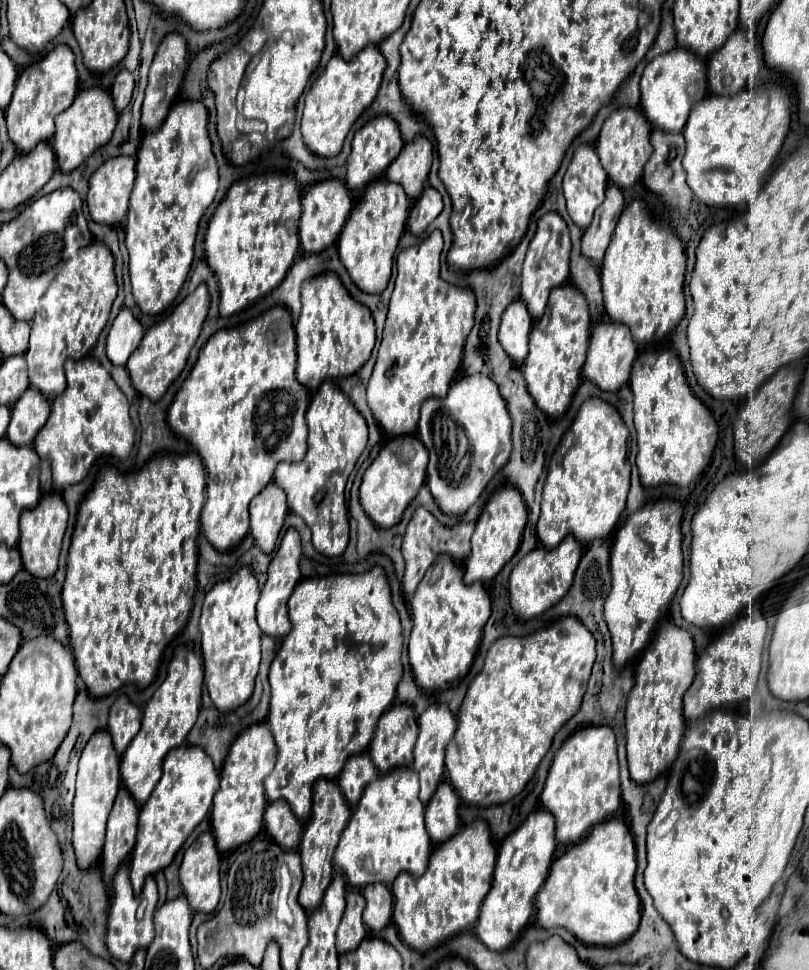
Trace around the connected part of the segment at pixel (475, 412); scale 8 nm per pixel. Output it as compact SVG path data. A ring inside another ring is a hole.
M470 375L452 383L444 399L426 399L418 423L418 437L430 453L428 487L440 509L462 515L480 497L494 473L512 451L510 415L496 383L486 375Z

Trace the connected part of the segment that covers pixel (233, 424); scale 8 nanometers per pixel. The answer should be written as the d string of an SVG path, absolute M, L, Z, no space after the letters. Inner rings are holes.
M272 307L252 323L238 329L214 333L200 349L188 379L168 409L168 423L174 433L186 437L202 457L208 471L208 503L202 509L202 529L218 551L236 547L250 529L250 501L274 477L280 461L300 461L306 453L304 413L310 405L310 391L296 379L296 335L292 315L286 307Z

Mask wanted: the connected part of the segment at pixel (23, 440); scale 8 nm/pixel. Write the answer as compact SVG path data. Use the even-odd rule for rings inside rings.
M30 387L28 391L24 391L18 403L12 405L12 419L6 437L14 445L32 445L36 433L44 427L48 415L50 415L48 399L44 399L40 391Z

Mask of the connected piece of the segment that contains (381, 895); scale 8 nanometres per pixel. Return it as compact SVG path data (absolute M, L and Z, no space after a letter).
M372 883L372 887L364 887L362 891L366 899L366 909L364 909L364 923L372 931L384 929L390 919L392 919L392 893L386 885L382 883Z

